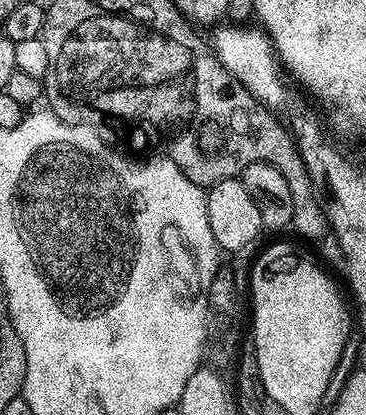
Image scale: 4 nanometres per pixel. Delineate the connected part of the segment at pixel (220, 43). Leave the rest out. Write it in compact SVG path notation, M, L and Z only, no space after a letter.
M219 24L213 30L215 31L214 41L212 40L214 56L233 75L235 81L239 81L257 99L260 105L266 106L271 111L278 111L286 101L287 78L284 76L283 66L274 51L269 35L261 27L249 29L246 25L226 24Z

